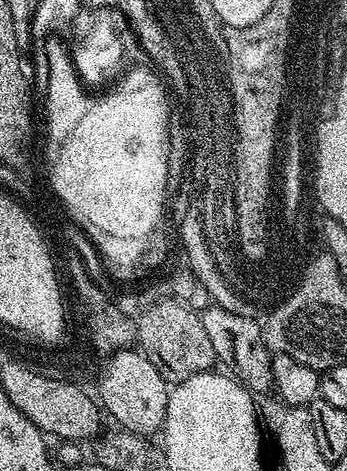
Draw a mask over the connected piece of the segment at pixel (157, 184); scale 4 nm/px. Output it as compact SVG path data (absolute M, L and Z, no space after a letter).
M52 37L43 44L42 52L49 62L49 83L46 92L48 99L48 135L46 142L50 145L50 161L54 165L54 181L60 183L62 189L62 197L59 202L69 202L69 204L77 207L79 211L88 219L93 219L99 227L111 229L115 235L144 235L144 230L152 227L154 217L158 213L160 207L160 192L165 184L166 160L169 158L169 136L165 134L169 130L169 108L163 107L166 103L166 95L163 91L151 86L151 80L147 70L144 69L128 69L123 72L122 78L117 82L116 88L113 89L112 95L100 95L95 99L92 95L87 95L86 87L77 75L77 64L74 62L73 56L68 56L68 51L59 43L59 38Z

